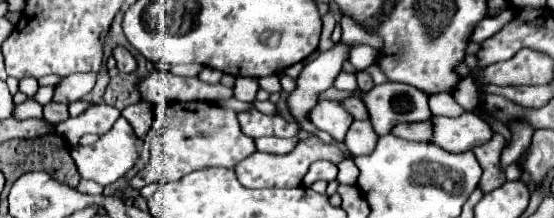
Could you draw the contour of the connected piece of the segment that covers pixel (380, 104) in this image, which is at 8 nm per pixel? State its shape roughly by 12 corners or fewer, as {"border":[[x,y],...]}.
{"border":[[384,82],[368,92],[332,87],[319,100],[360,98],[374,130],[398,122],[424,122],[428,94]]}

